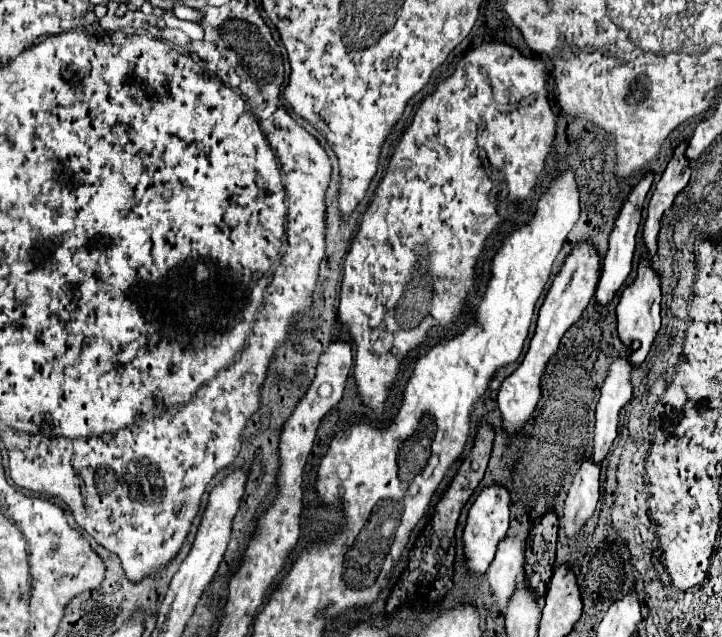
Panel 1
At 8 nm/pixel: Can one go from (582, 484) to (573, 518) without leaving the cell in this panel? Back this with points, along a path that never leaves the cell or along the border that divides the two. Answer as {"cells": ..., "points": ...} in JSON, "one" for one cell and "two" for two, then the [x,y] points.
{"cells":"one","points":[[572,518]]}

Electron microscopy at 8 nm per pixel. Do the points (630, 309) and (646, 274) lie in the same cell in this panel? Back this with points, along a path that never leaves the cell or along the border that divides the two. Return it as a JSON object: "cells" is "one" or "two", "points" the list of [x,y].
{"cells":"one","points":[[642,292]]}

